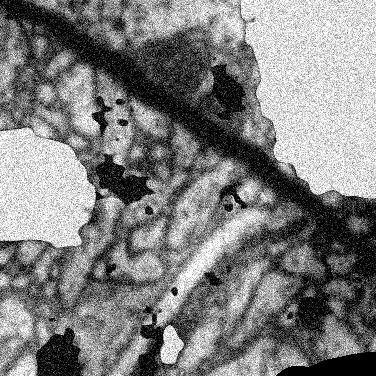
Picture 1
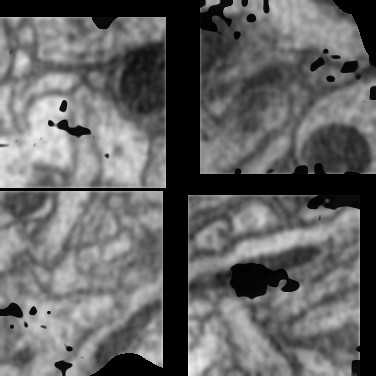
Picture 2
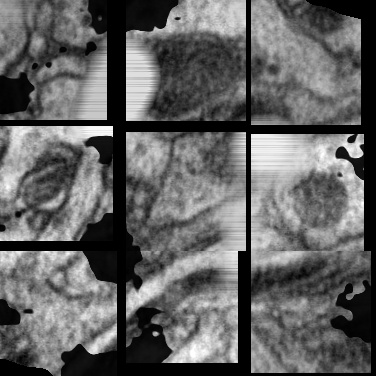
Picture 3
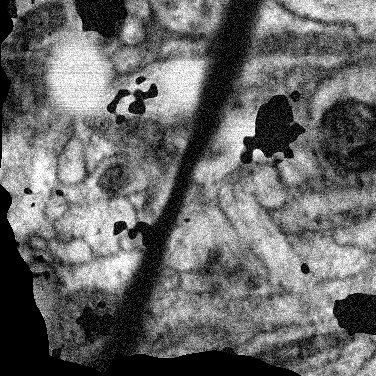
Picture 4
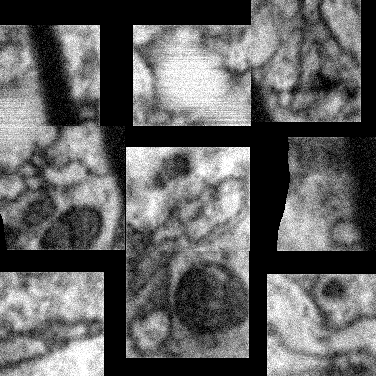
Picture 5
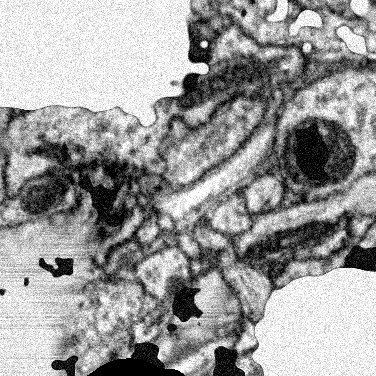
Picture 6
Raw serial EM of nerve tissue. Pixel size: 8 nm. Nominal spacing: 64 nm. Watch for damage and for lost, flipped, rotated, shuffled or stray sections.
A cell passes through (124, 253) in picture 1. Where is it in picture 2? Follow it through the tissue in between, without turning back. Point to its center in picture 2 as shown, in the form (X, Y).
(66, 278)

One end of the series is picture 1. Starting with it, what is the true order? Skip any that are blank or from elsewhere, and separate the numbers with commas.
1, 3, 2, 6, 4, 5

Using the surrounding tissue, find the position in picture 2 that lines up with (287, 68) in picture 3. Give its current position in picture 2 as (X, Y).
(303, 35)

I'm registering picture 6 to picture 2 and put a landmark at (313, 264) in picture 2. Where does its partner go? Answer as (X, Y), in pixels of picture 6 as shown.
(330, 237)

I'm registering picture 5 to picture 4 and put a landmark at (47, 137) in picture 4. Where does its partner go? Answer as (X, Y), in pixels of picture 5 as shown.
(314, 199)

